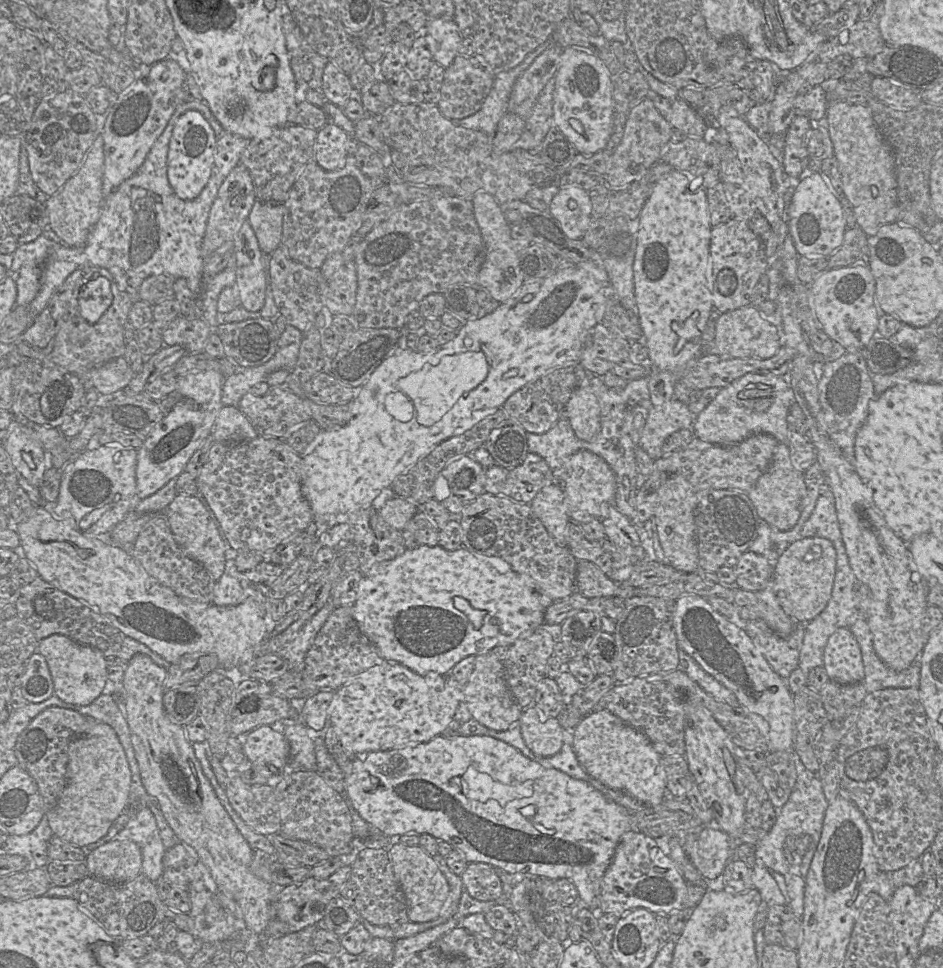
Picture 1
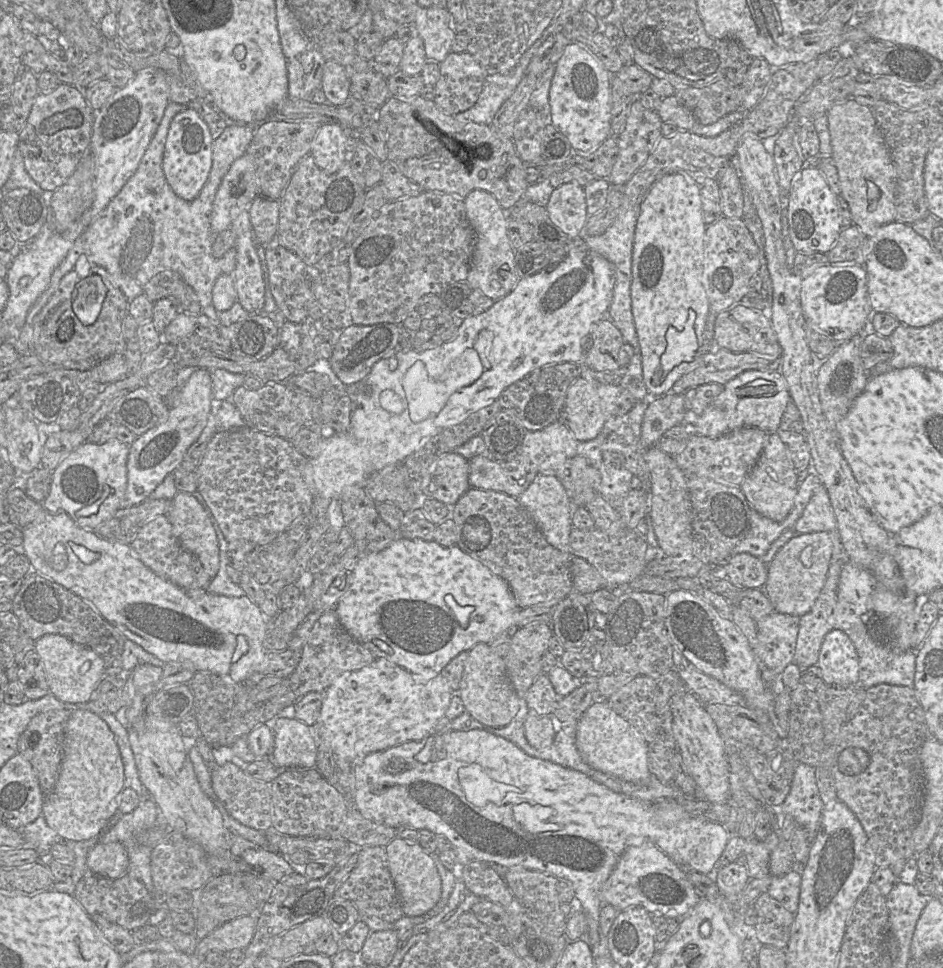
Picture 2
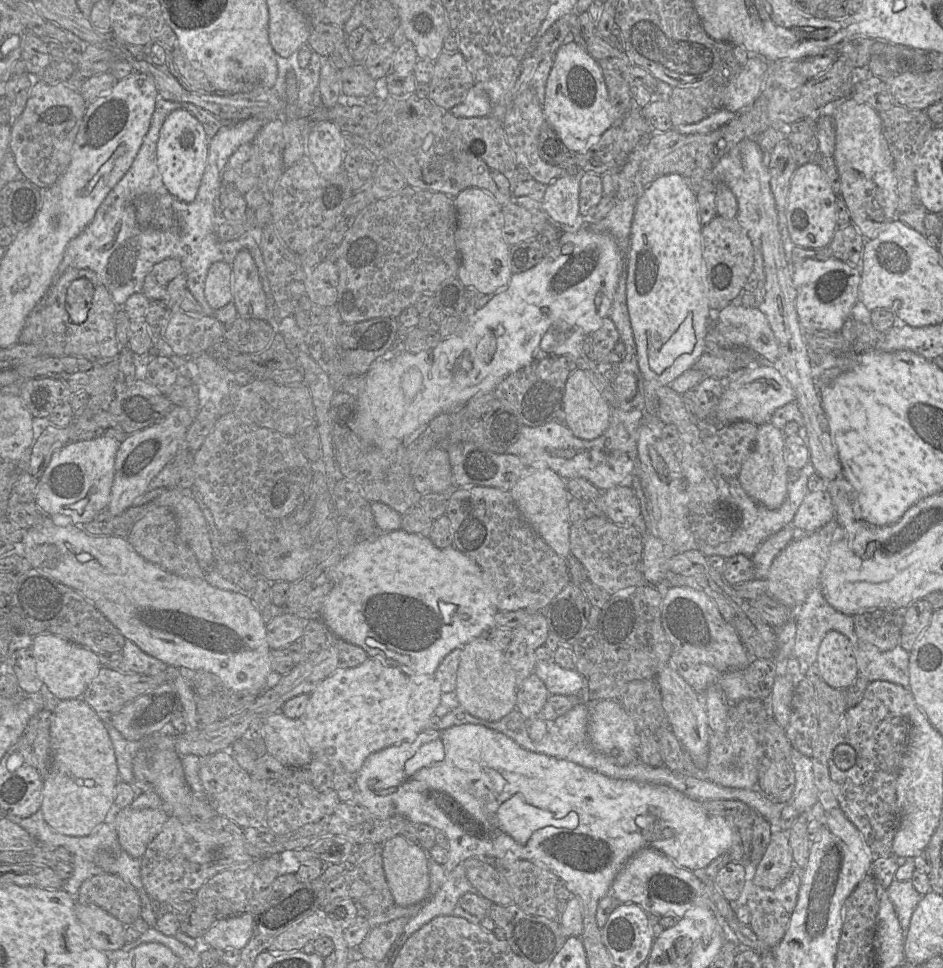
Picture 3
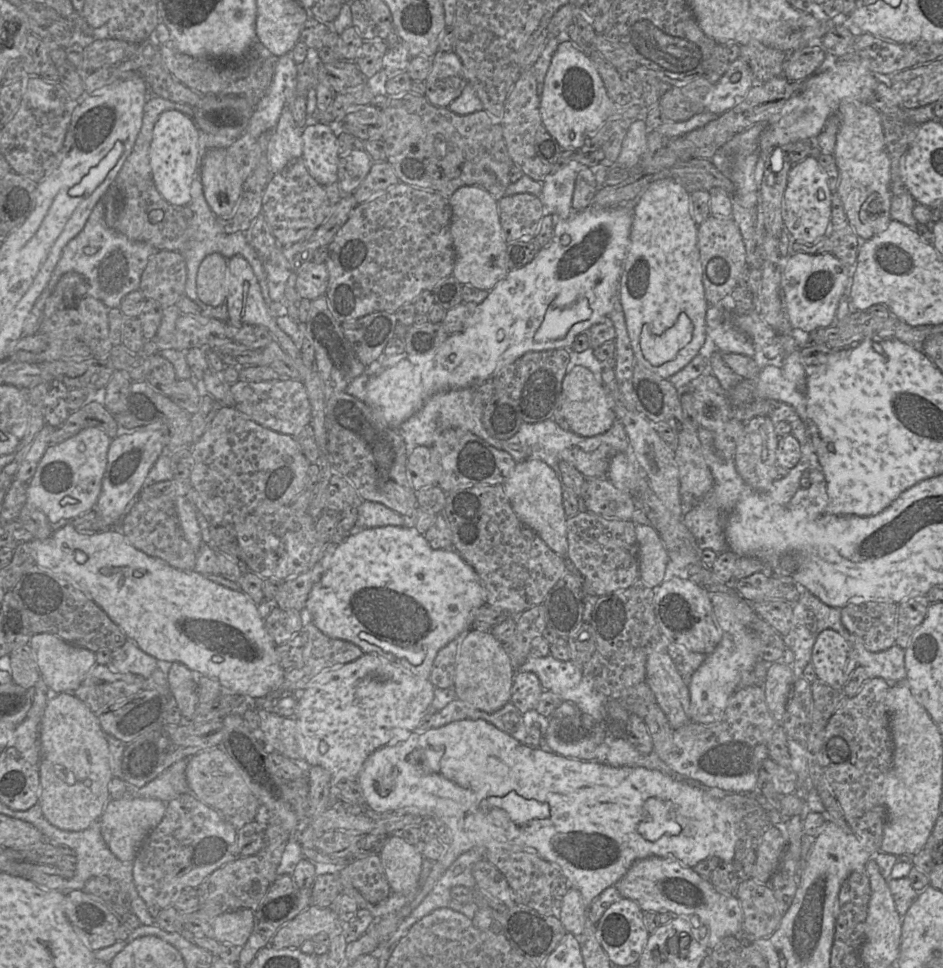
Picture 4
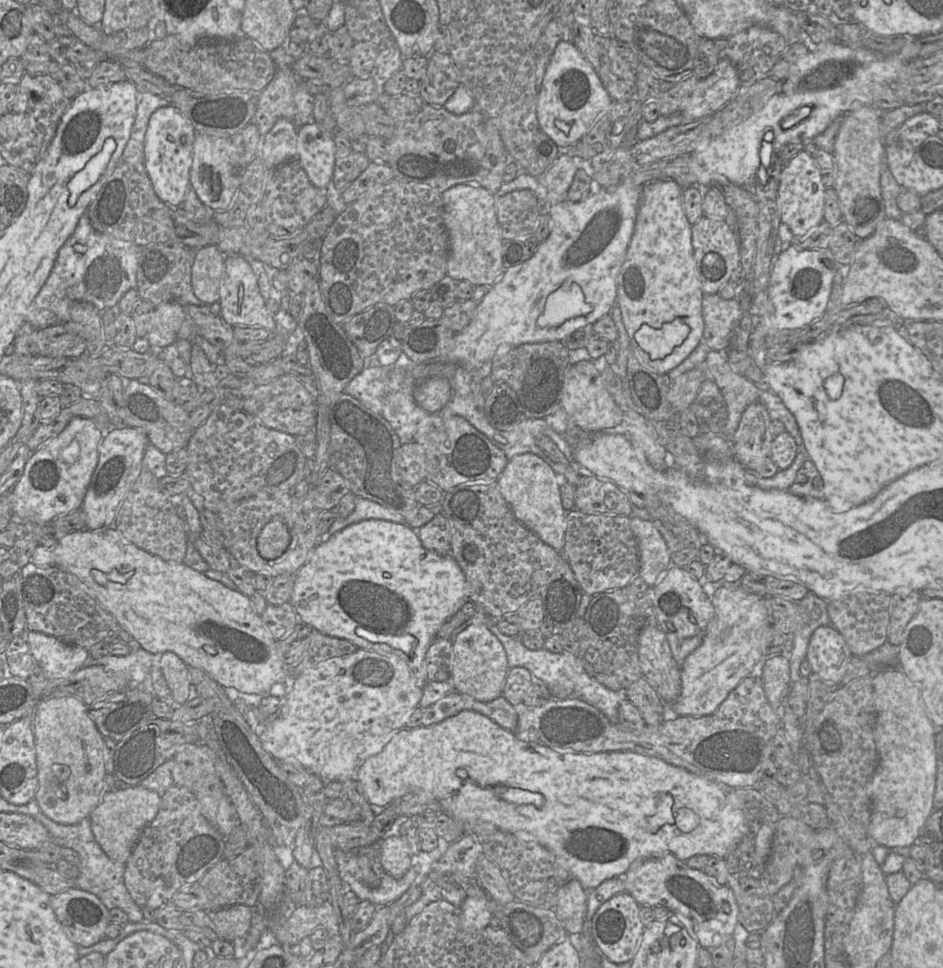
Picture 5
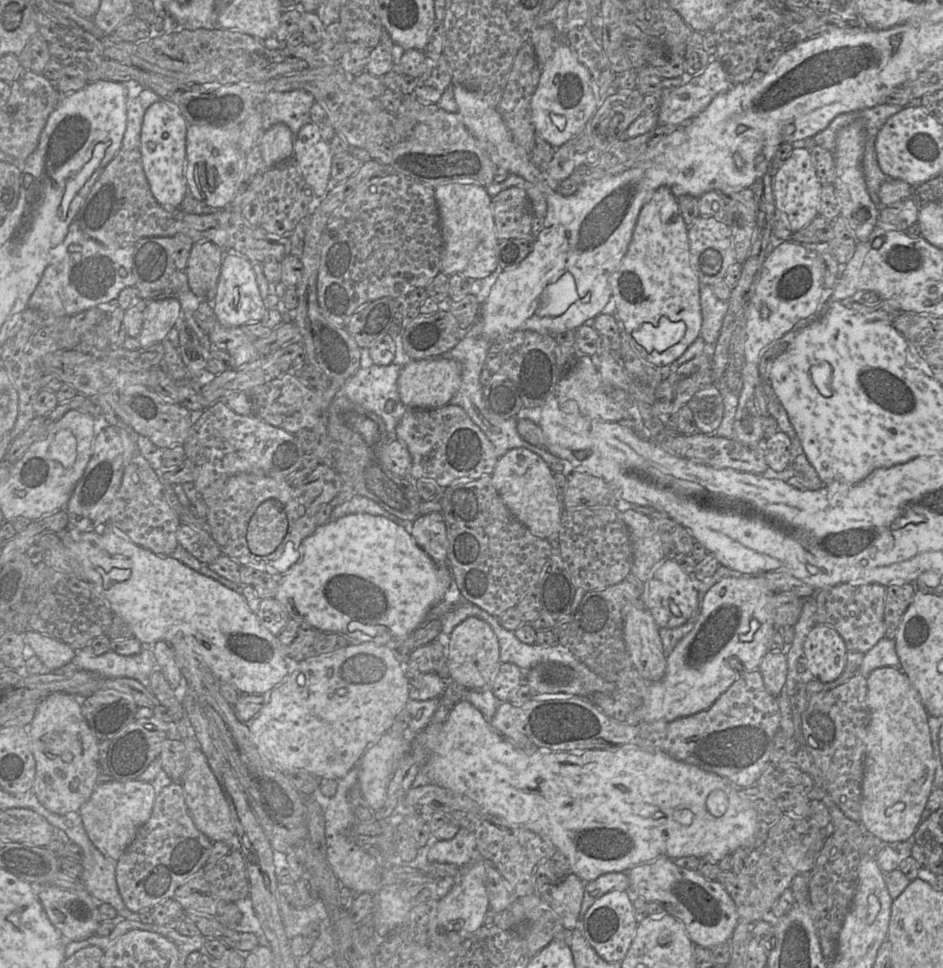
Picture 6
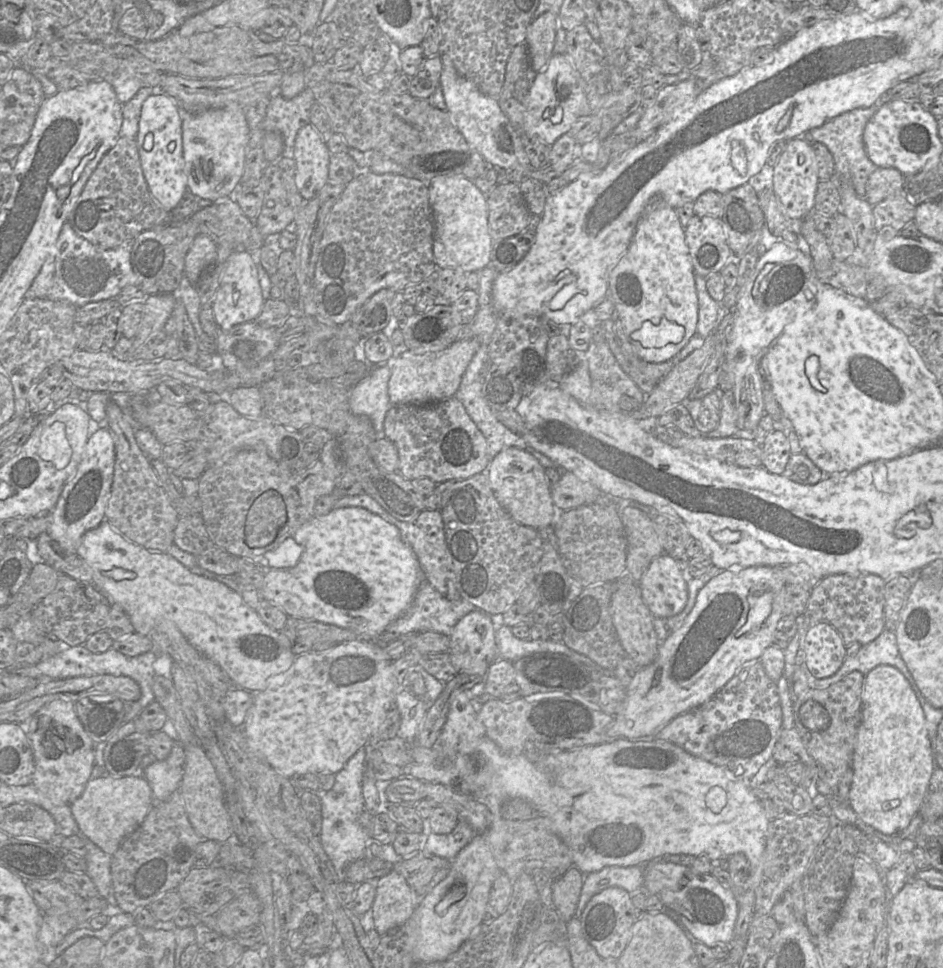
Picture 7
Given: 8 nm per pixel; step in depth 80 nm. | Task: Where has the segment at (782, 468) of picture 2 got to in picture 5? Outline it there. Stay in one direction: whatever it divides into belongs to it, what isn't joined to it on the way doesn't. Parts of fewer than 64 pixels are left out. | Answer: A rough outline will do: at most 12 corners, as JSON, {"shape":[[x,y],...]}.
{"shape":[[763,404],[744,410],[731,441],[752,472],[770,456],[774,439]]}

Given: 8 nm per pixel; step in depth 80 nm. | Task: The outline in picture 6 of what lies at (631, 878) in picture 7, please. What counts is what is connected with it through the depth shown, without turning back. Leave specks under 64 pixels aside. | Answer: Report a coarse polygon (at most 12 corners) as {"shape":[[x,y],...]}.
{"shape":[[609,872],[585,883],[578,916],[610,891],[629,889],[627,872]]}

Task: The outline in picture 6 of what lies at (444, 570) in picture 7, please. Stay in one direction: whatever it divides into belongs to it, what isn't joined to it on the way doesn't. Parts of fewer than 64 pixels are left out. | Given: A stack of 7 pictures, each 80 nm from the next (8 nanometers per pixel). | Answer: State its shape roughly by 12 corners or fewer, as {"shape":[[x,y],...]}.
{"shape":[[441,512],[421,515],[411,536],[439,567],[448,540]]}

